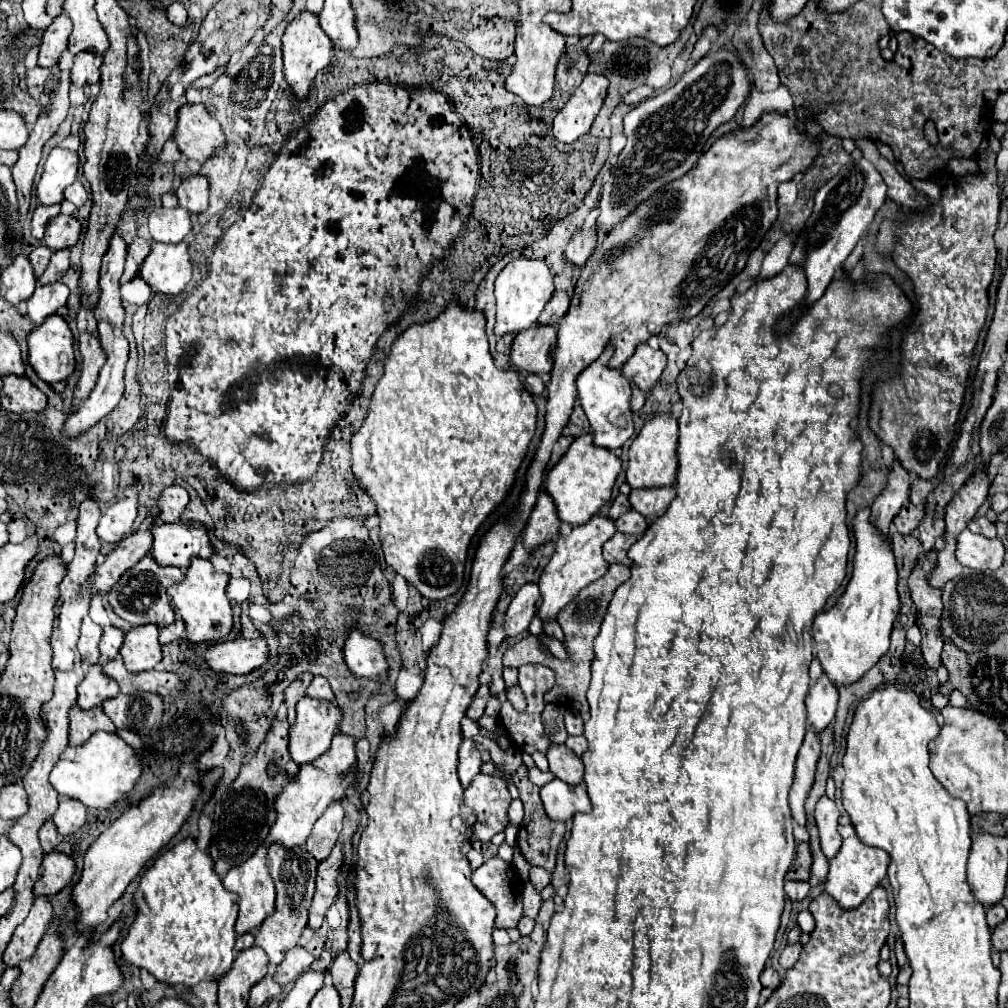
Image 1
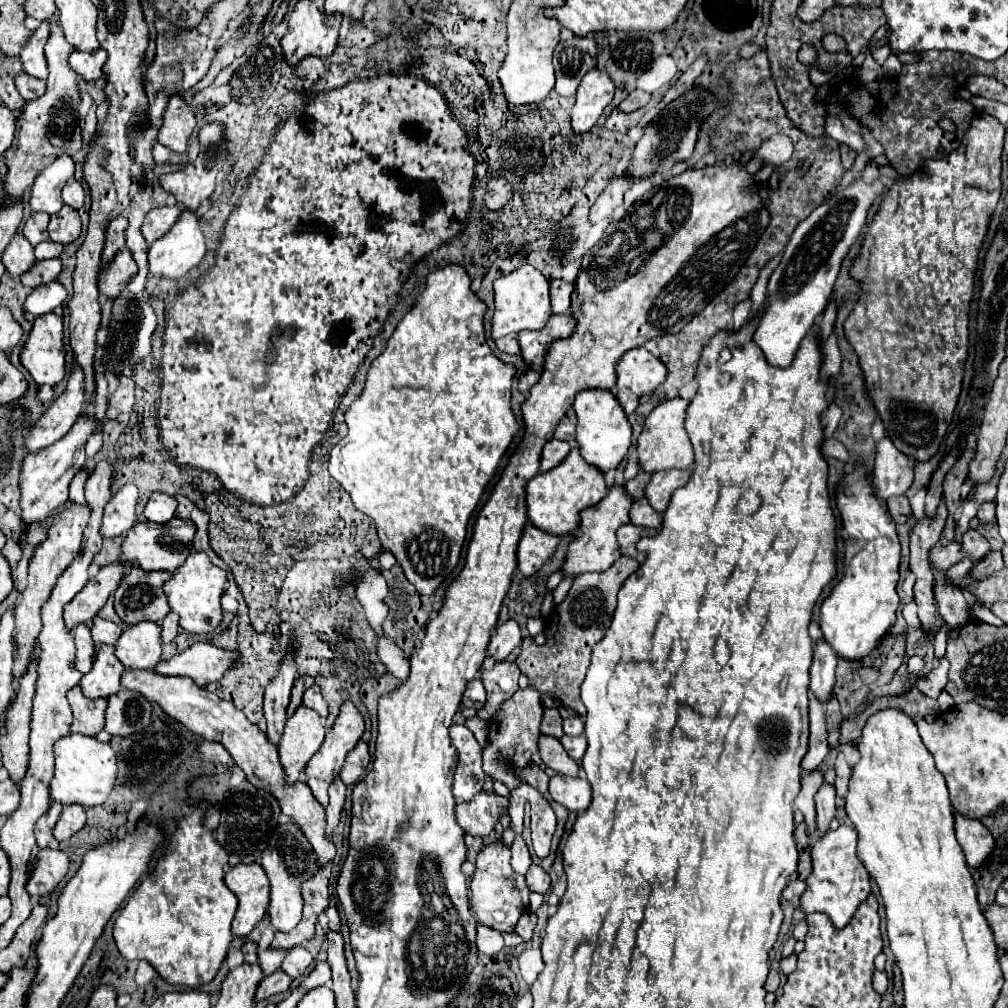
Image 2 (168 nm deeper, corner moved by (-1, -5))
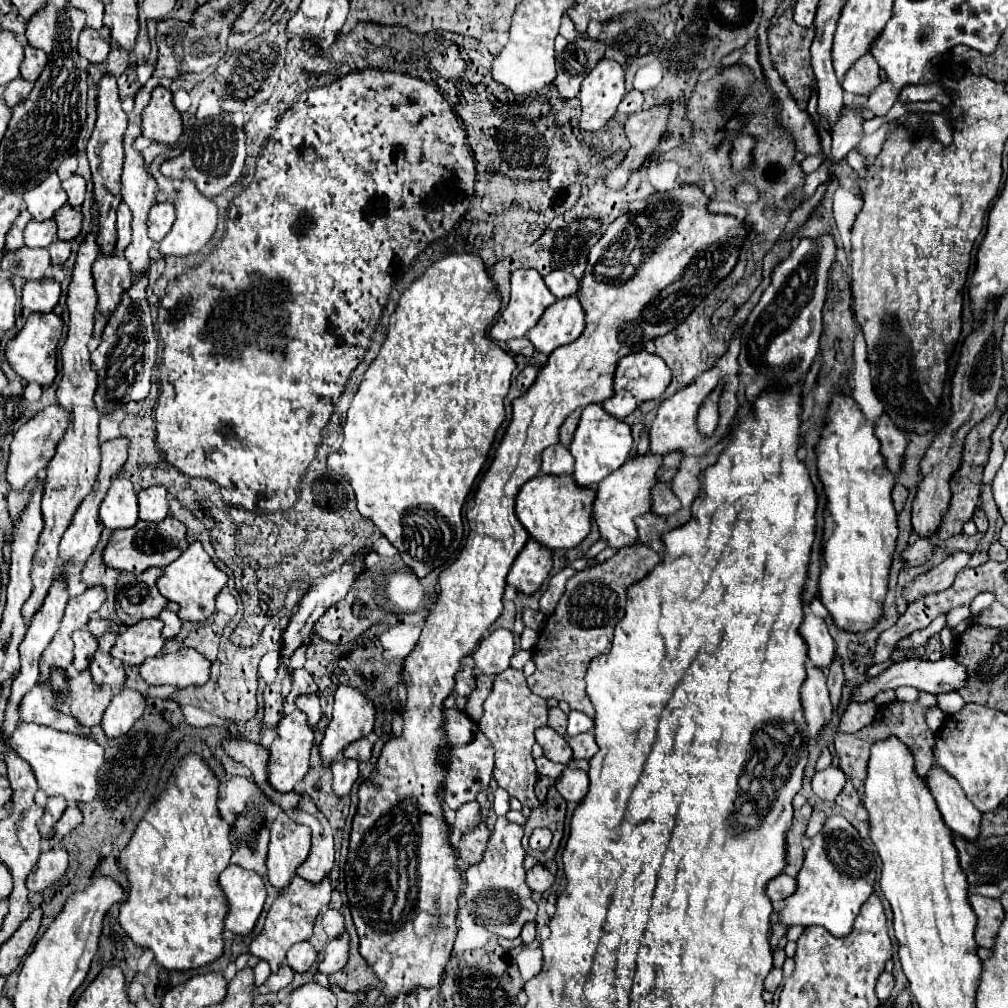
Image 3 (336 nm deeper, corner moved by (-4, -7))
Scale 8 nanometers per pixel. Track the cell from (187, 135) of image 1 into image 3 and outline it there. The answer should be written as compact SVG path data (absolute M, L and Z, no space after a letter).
M158 86L142 114L142 136L166 146L174 146L182 132L182 116L172 102L172 92Z

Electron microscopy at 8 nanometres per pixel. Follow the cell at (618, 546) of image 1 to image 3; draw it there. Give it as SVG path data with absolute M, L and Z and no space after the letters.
M684 508L676 516L668 516L668 518L662 518L662 516L656 516L656 514L648 512L640 518L636 518L636 528L638 528L640 542L646 544L648 548L656 550L658 554L662 554L664 544L660 540L660 534L686 524L688 518L690 518L690 510L684 510Z

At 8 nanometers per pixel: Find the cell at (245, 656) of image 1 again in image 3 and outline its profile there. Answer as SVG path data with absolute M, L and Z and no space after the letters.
M182 648L174 654L158 654L156 658L148 658L140 666L142 678L152 686L174 686L186 688L196 684L206 684L210 678L212 662L204 658L194 648Z

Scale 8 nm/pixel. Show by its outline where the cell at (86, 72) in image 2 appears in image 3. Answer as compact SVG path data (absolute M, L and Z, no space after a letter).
M104 26L100 30L84 28L78 42L78 54L90 64L100 64L110 52L110 30Z

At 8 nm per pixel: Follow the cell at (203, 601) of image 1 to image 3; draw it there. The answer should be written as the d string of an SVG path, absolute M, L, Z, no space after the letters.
M194 542L188 546L188 550L172 564L168 564L164 568L164 576L158 580L158 590L164 598L168 598L170 602L176 602L180 606L178 616L176 612L164 608L160 614L160 620L164 622L164 630L162 636L166 640L174 638L180 632L182 622L180 620L188 620L188 622L206 622L208 618L212 618L212 614L216 612L214 608L214 600L220 594L220 590L226 586L228 576L212 562L212 558L208 556L208 552L202 548L200 542Z

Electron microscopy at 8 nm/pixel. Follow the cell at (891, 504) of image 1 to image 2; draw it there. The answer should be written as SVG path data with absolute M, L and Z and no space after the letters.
M885 436L877 442L877 456L873 468L873 484L877 494L887 500L893 494L905 494L913 482L913 468L909 458L899 452Z

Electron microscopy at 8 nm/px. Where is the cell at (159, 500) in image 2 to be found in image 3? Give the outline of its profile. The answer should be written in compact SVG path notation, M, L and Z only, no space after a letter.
M150 486L148 490L138 494L140 520L146 522L162 522L170 514L168 492L164 486Z

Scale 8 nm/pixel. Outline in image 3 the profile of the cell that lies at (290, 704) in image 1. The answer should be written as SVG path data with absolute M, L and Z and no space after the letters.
M292 670L292 690L286 700L288 700L288 704L294 704L294 700L300 694L312 694L316 690L318 690L318 686L306 670Z

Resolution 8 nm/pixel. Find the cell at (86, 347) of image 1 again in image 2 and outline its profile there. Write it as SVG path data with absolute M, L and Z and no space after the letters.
M73 366L65 392L57 400L53 400L53 404L41 414L41 418L31 428L31 434L25 438L27 452L37 454L45 446L51 446L53 442L63 438L81 412L83 412L83 372L81 368Z

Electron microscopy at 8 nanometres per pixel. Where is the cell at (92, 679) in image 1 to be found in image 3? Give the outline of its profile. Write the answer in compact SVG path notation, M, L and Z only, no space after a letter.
M104 634L98 638L98 650L94 658L90 660L90 672L92 672L92 682L98 686L118 686L122 688L126 682L126 672L124 666L118 658L110 656L110 648L116 642L116 634Z

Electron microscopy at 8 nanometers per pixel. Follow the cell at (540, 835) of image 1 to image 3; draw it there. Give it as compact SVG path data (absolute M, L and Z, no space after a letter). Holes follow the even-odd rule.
M550 788L550 790L548 790L548 798L546 798L546 806L538 806L536 810L532 810L532 814L530 814L530 818L528 818L526 826L524 826L522 846L524 846L526 854L530 854L532 858L536 858L540 864L552 860L554 854L556 854L556 848L558 848L558 844L560 844L560 840L562 840L564 820L566 820L566 802L564 802L564 798L558 794L558 790ZM538 826L546 826L546 828L550 828L550 830L554 832L554 840L552 840L550 848L548 848L544 854L538 854L538 852L530 850L530 846L528 846L528 838L530 838L532 830L538 828Z

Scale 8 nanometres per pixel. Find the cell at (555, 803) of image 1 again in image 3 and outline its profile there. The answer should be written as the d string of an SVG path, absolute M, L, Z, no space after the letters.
M564 770L556 780L556 790L568 802L580 802L588 794L588 774L582 770Z

